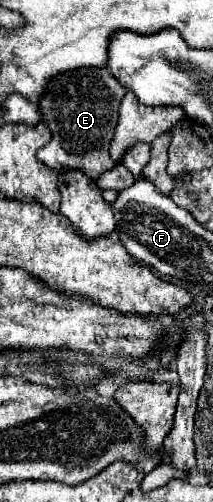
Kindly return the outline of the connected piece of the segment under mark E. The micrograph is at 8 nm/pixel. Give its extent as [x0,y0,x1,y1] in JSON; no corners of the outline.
[37,66,123,180]

